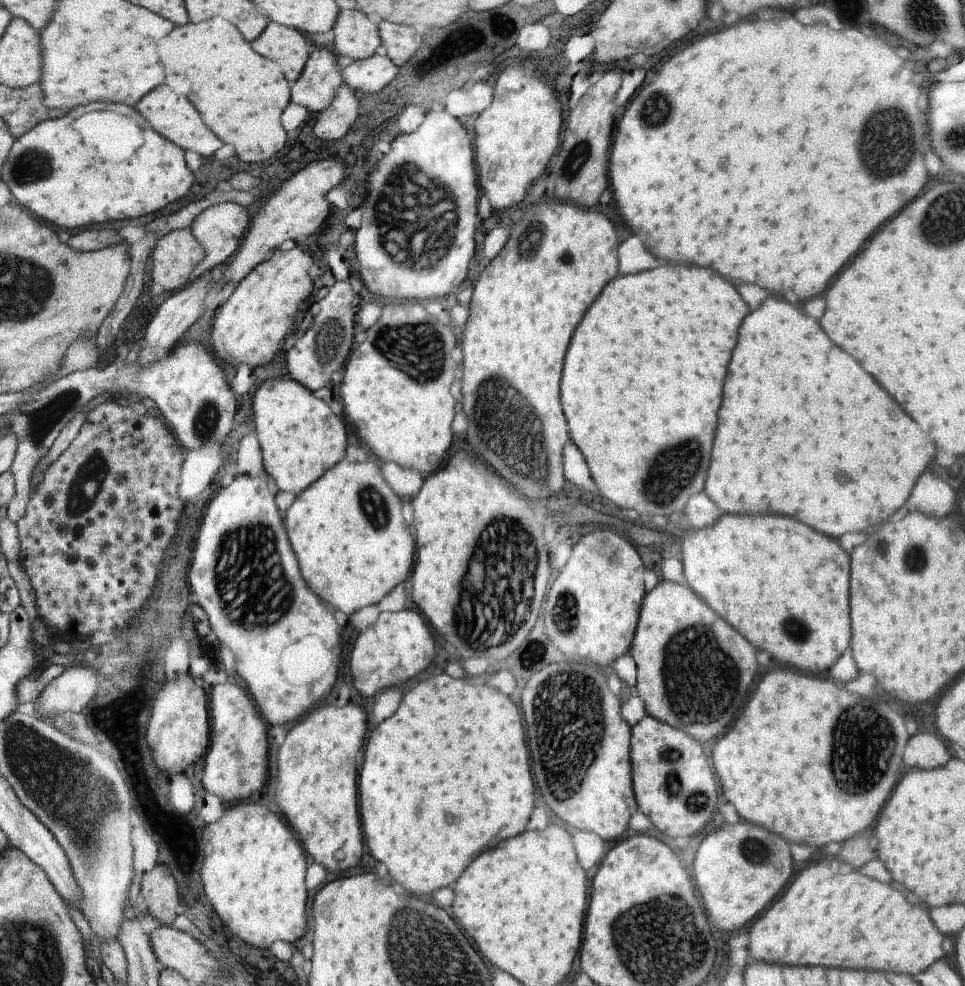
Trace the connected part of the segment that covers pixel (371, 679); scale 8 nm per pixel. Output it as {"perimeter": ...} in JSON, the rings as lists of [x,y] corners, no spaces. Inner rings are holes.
{"perimeter":[[[405,608],[397,613],[382,611],[366,631],[360,633],[351,652],[350,676],[356,690],[364,696],[377,696],[384,689],[402,688],[405,682],[424,672],[436,654],[430,625],[422,614]]]}

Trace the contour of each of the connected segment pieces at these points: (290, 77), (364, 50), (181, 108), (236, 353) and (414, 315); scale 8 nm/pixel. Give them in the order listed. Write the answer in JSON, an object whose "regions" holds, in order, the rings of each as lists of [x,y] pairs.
{"regions":[[[[269,21],[262,34],[250,46],[258,54],[277,62],[290,84],[300,78],[312,50],[306,45],[306,38],[300,31],[274,21]]],[[[339,9],[334,26],[334,46],[337,53],[348,55],[352,60],[360,60],[372,56],[381,45],[377,24],[372,23],[366,13],[356,9]]],[[[162,84],[154,92],[146,94],[146,98],[142,98],[142,106],[138,106],[138,110],[143,116],[146,116],[146,120],[150,122],[150,126],[158,134],[161,134],[166,140],[173,142],[185,151],[191,150],[200,156],[208,158],[208,156],[215,154],[216,150],[224,144],[212,134],[209,128],[204,126],[196,107],[182,94],[172,92],[166,84]]],[[[297,245],[283,253],[276,250],[271,258],[257,264],[216,311],[211,345],[216,356],[235,368],[240,364],[250,364],[252,368],[269,364],[290,334],[298,304],[314,290],[308,273],[312,262],[312,255]]],[[[390,304],[382,308],[380,320],[366,330],[366,340],[352,350],[343,368],[345,375],[341,381],[343,410],[370,450],[382,462],[397,464],[423,476],[440,469],[440,462],[454,440],[450,428],[456,406],[456,400],[450,394],[450,384],[456,372],[456,362],[452,360],[454,346],[456,338],[452,328],[438,322],[420,304]]]]}

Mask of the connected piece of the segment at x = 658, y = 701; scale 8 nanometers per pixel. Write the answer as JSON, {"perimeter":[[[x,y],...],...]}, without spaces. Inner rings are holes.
{"perimeter":[[[664,580],[644,595],[629,653],[637,666],[635,687],[644,701],[647,714],[684,731],[700,744],[724,734],[736,712],[746,706],[752,678],[758,674],[756,650],[732,626],[714,614],[687,584],[679,585]]]}

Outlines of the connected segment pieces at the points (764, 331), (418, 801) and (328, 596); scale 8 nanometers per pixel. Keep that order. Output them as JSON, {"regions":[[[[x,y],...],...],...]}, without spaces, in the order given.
{"regions":[[[[766,298],[756,312],[751,311],[744,318],[724,382],[722,406],[718,412],[718,430],[704,489],[706,496],[714,500],[714,504],[718,504],[726,514],[784,514],[816,528],[830,538],[840,538],[846,532],[870,532],[904,512],[904,504],[911,494],[914,482],[928,469],[928,464],[934,464],[934,460],[934,444],[924,436],[924,432],[920,432],[916,422],[908,414],[904,414],[904,410],[888,396],[888,392],[884,392],[874,382],[874,378],[862,366],[858,366],[858,362],[854,362],[854,358],[838,350],[838,346],[822,332],[814,318],[802,314],[787,300],[778,298]]],[[[448,674],[432,676],[428,680],[418,682],[412,690],[402,696],[402,702],[394,716],[384,720],[380,726],[374,728],[374,732],[368,738],[366,744],[366,756],[358,778],[358,798],[360,798],[360,816],[362,816],[362,830],[366,836],[366,842],[370,846],[370,852],[378,863],[384,864],[388,874],[404,886],[406,893],[422,896],[433,893],[435,890],[452,887],[462,874],[462,871],[482,852],[492,849],[494,844],[519,835],[526,830],[528,818],[534,808],[534,780],[530,774],[530,756],[526,748],[526,736],[522,726],[522,716],[518,708],[512,704],[512,700],[504,694],[500,694],[494,688],[480,686],[480,684],[468,684],[464,680],[454,680]]],[[[344,460],[329,468],[313,485],[297,495],[286,511],[284,526],[298,558],[302,578],[318,598],[336,608],[334,611],[340,610],[349,617],[364,606],[378,604],[411,575],[416,561],[416,546],[411,528],[400,514],[400,502],[403,500],[392,492],[373,462],[350,464]]]]}

